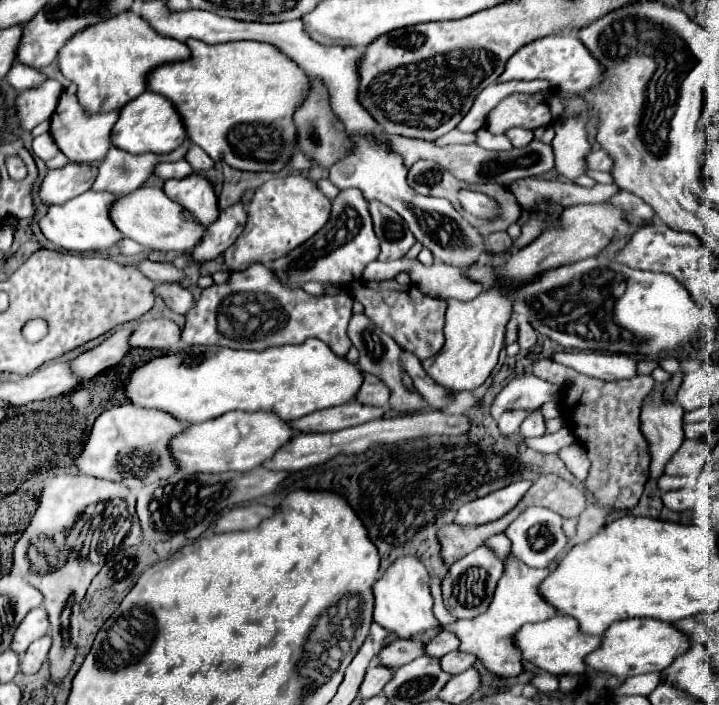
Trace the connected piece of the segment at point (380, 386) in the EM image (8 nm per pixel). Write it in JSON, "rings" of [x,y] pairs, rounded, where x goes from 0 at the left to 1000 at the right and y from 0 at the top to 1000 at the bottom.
{"rings":[[[508,532],[508,540],[497,557],[497,572],[505,574],[522,574],[522,577],[535,577],[541,569],[544,555],[538,555],[538,546],[522,535],[522,532]]]}

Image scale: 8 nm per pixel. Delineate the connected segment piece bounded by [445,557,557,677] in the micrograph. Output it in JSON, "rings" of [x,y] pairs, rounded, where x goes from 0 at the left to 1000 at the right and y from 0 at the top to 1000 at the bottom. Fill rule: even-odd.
{"rings":[[[708,790],[702,799],[702,813],[691,827],[683,861],[677,861],[677,867],[672,872],[663,872],[661,878],[636,881],[619,889],[622,895],[638,904],[641,909],[638,923],[661,926],[663,935],[669,935],[675,946],[694,960],[722,957],[727,943],[725,943],[725,923],[716,915],[716,898],[730,884],[747,884],[747,881],[758,881],[775,872],[775,864],[750,844],[750,830],[761,816],[764,816],[764,807],[739,807],[722,793]]]}

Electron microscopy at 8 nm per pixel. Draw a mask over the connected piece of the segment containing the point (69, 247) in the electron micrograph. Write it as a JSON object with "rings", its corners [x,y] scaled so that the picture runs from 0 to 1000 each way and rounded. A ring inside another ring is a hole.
{"rings":[[[121,271],[88,291],[71,291],[68,302],[57,308],[57,328],[68,342],[90,356],[146,356],[171,339],[171,330],[154,316],[152,299],[160,288],[157,274],[149,271]]]}

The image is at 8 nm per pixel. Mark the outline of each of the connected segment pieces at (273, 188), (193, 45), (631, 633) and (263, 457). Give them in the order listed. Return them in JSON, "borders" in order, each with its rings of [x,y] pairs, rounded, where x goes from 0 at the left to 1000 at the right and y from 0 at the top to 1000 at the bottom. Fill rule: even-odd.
{"borders":[[[[421,248],[382,251],[366,260],[346,291],[346,311],[332,339],[310,359],[324,384],[338,384],[352,373],[377,373],[433,339],[460,305],[460,285],[444,271],[441,260]]],[[[263,55],[266,84],[232,89],[210,104],[207,126],[232,138],[252,160],[263,197],[282,209],[296,228],[318,231],[335,243],[394,243],[408,214],[413,214],[413,186],[408,174],[410,157],[427,143],[430,109],[408,89],[396,75],[374,61],[360,58],[324,58],[307,64],[282,64],[280,58]]],[[[866,878],[839,898],[839,912],[833,923],[828,921],[816,929],[816,943],[825,952],[844,952],[850,957],[861,957],[864,963],[889,955],[919,955],[958,918],[958,901],[944,895],[939,887],[917,884],[917,878]]],[[[318,583],[302,594],[263,603],[238,626],[241,648],[260,671],[310,671],[310,668],[349,668],[377,651],[405,620],[410,620],[402,597],[388,594],[380,583],[341,586]]]]}

